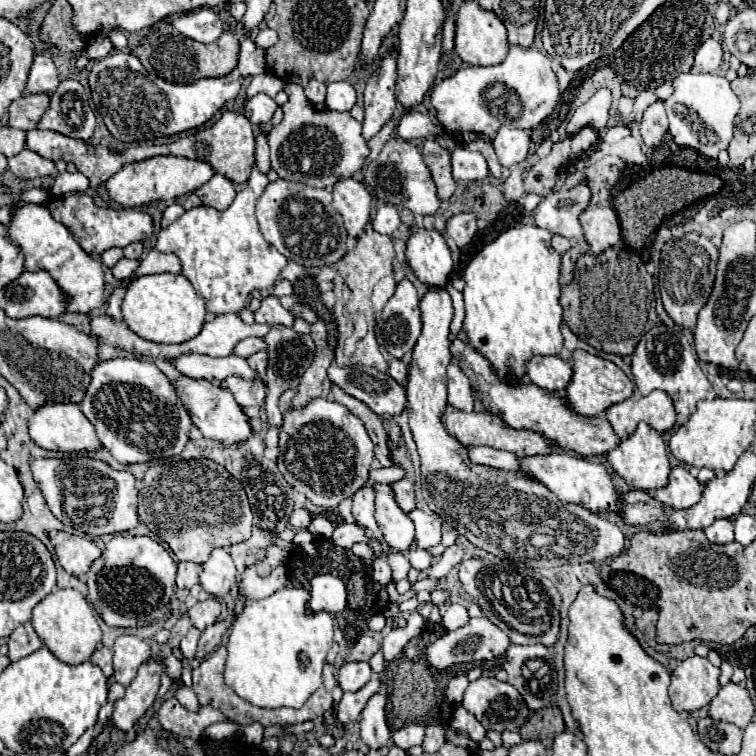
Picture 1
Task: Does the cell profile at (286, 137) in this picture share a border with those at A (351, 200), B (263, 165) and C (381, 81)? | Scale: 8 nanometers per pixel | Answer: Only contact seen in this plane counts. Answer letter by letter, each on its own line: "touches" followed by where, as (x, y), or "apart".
A: touches (341, 179)
B: touches (268, 151)
C: touches (361, 133)

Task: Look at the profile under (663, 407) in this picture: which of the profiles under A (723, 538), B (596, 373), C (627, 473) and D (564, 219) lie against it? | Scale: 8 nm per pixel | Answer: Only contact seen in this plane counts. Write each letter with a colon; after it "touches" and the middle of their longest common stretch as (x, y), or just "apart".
A: apart
B: touches (617, 403)
C: touches (647, 425)
D: apart

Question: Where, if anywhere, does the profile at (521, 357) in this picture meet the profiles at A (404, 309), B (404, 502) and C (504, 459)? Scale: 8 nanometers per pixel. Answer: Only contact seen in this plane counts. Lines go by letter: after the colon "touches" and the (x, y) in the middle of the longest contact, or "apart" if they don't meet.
A: apart
B: apart
C: apart

